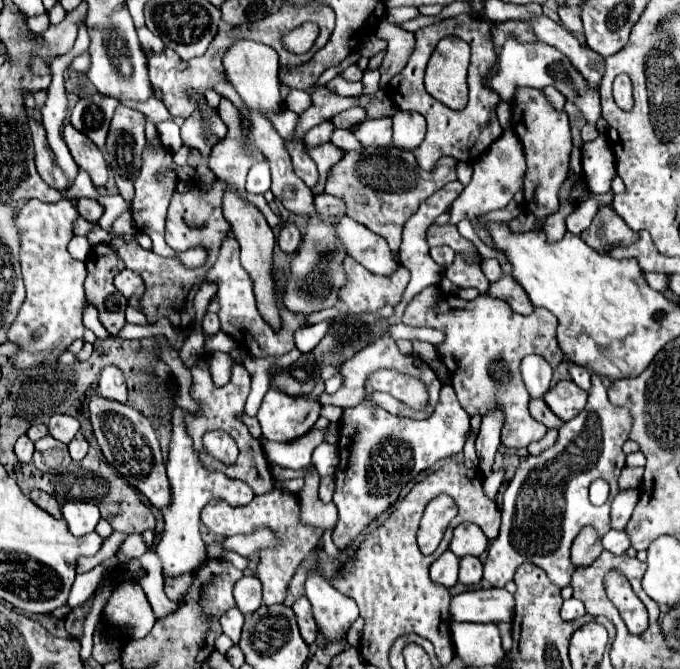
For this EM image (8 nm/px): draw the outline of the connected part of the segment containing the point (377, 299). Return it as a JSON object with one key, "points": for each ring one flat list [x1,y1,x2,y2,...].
{"points":[[350,256,342,262,346,284,340,288,338,298,346,304,348,312,362,314,362,312,376,312,382,306,394,306,402,298,406,284,410,282,410,272,398,266,398,270,390,276,374,274,362,268]]}

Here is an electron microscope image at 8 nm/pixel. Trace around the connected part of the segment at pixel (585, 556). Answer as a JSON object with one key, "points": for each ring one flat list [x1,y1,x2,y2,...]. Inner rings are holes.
{"points":[[584,528,572,544,572,564,576,568,590,566,602,554,602,542,594,528]]}

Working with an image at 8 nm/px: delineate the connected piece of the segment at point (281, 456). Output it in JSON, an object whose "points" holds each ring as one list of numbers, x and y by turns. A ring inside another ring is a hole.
{"points":[[332,422,328,428,322,428,322,430,312,428,308,434,292,442,270,442,266,438,260,438,260,440,268,462,290,470,302,470,310,464,310,456,314,448,324,442,326,434,338,434,338,432,340,432,340,424]]}

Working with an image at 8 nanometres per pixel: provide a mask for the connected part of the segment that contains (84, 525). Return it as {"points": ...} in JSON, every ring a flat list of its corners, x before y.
{"points":[[66,502,62,506,62,514,74,536,84,536,92,532,100,520,98,506,90,502]]}

